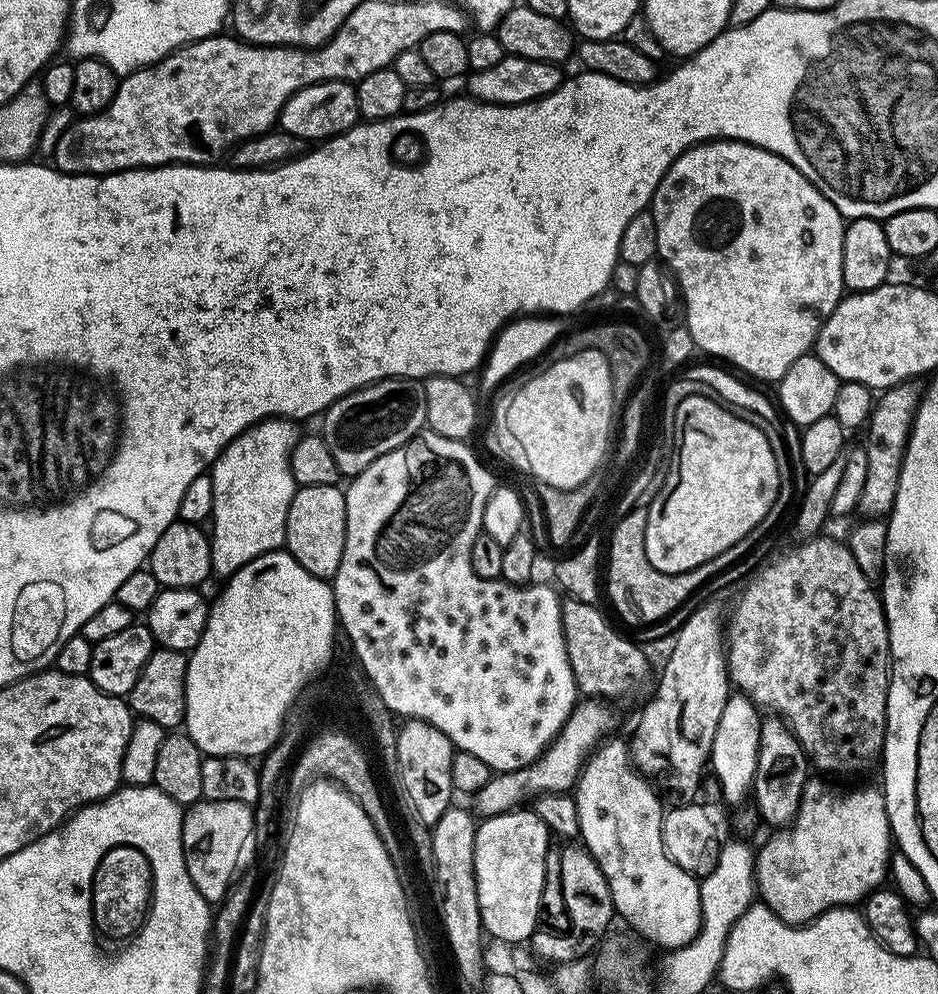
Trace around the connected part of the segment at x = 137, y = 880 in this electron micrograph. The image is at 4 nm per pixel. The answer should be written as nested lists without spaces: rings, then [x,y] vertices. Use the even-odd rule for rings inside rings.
[[[114,847],[96,867],[92,879],[92,919],[104,937],[129,939],[139,931],[151,903],[152,868],[149,860],[134,847]]]

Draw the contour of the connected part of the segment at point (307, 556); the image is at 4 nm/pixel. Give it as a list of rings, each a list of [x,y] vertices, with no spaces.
[[[336,484],[297,487],[286,514],[286,551],[320,580],[331,581],[342,562],[342,550],[346,546],[344,494],[345,489]]]

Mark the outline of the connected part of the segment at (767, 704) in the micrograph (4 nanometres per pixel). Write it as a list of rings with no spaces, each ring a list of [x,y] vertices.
[[[817,534],[811,538],[805,539],[803,542],[800,542],[804,544],[798,545],[797,548],[792,548],[789,550],[789,552],[782,553],[780,557],[777,555],[775,558],[769,559],[767,563],[765,563],[763,567],[761,567],[759,571],[757,571],[755,575],[753,575],[751,579],[749,579],[747,583],[745,583],[743,587],[739,589],[739,591],[741,590],[740,597],[737,598],[736,605],[734,605],[732,608],[732,613],[730,613],[729,616],[727,613],[726,616],[726,659],[728,661],[728,678],[729,681],[735,685],[735,687],[736,684],[738,687],[740,687],[737,689],[739,689],[743,695],[749,696],[749,698],[754,701],[757,708],[763,710],[765,713],[771,714],[773,717],[783,720],[784,723],[788,725],[788,729],[791,730],[791,732],[794,733],[798,738],[798,742],[802,746],[802,750],[808,756],[811,767],[813,769],[821,768],[821,770],[824,772],[864,772],[867,770],[867,768],[874,767],[875,764],[877,767],[878,761],[881,759],[884,750],[884,734],[888,726],[888,681],[890,679],[888,619],[884,617],[884,602],[881,593],[877,591],[877,589],[876,592],[874,589],[872,589],[872,586],[874,586],[873,581],[858,568],[858,563],[854,560],[854,556],[851,554],[849,545],[844,542],[839,544],[838,541],[831,540],[830,537],[824,535],[825,534]]]

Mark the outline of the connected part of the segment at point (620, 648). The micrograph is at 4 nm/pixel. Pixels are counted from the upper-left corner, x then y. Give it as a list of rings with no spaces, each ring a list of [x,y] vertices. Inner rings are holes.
[[[565,599],[560,605],[562,628],[566,638],[566,654],[574,670],[574,682],[585,697],[612,700],[647,701],[654,691],[654,672],[648,669],[648,660],[635,639],[627,640],[618,629],[599,612],[596,604]]]

